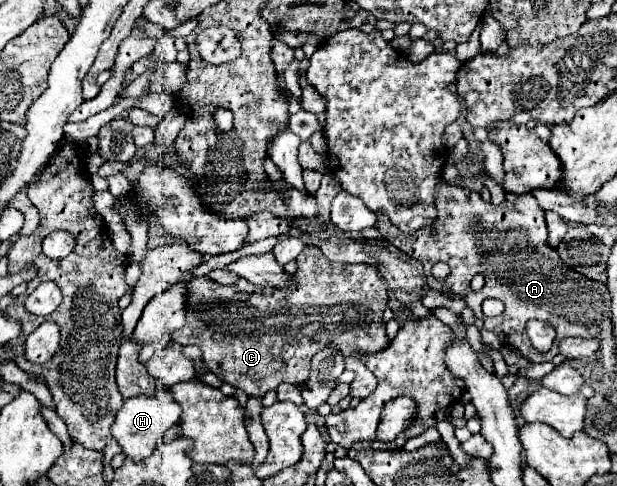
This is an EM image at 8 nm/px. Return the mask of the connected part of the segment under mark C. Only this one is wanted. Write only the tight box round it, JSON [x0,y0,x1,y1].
[172,245,388,399]

